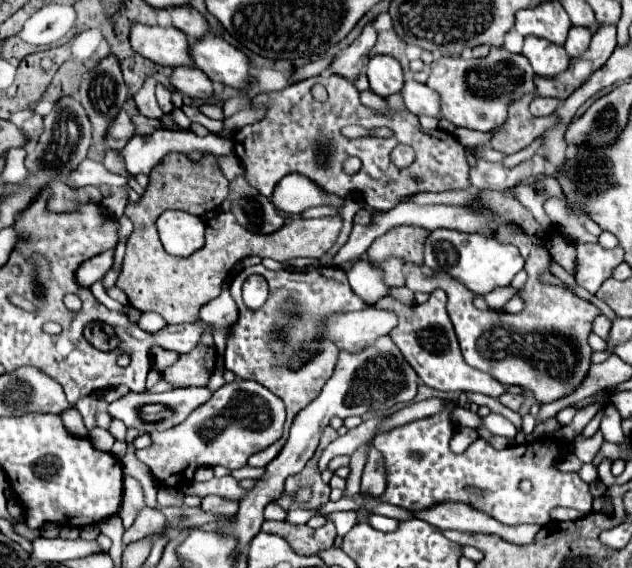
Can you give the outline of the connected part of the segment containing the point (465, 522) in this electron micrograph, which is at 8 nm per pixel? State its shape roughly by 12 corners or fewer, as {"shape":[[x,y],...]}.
{"shape":[[441,502],[413,516],[439,530],[497,534],[511,526],[465,502]]}

